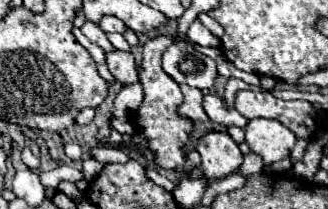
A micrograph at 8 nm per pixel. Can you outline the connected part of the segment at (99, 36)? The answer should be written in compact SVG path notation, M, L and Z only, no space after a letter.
M85 22L85 26L81 28L81 32L93 42L93 44L97 44L99 48L103 48L105 52L113 52L115 48L113 48L113 44L107 40L107 36L105 36L105 32L99 28L99 24L93 24L93 22Z

